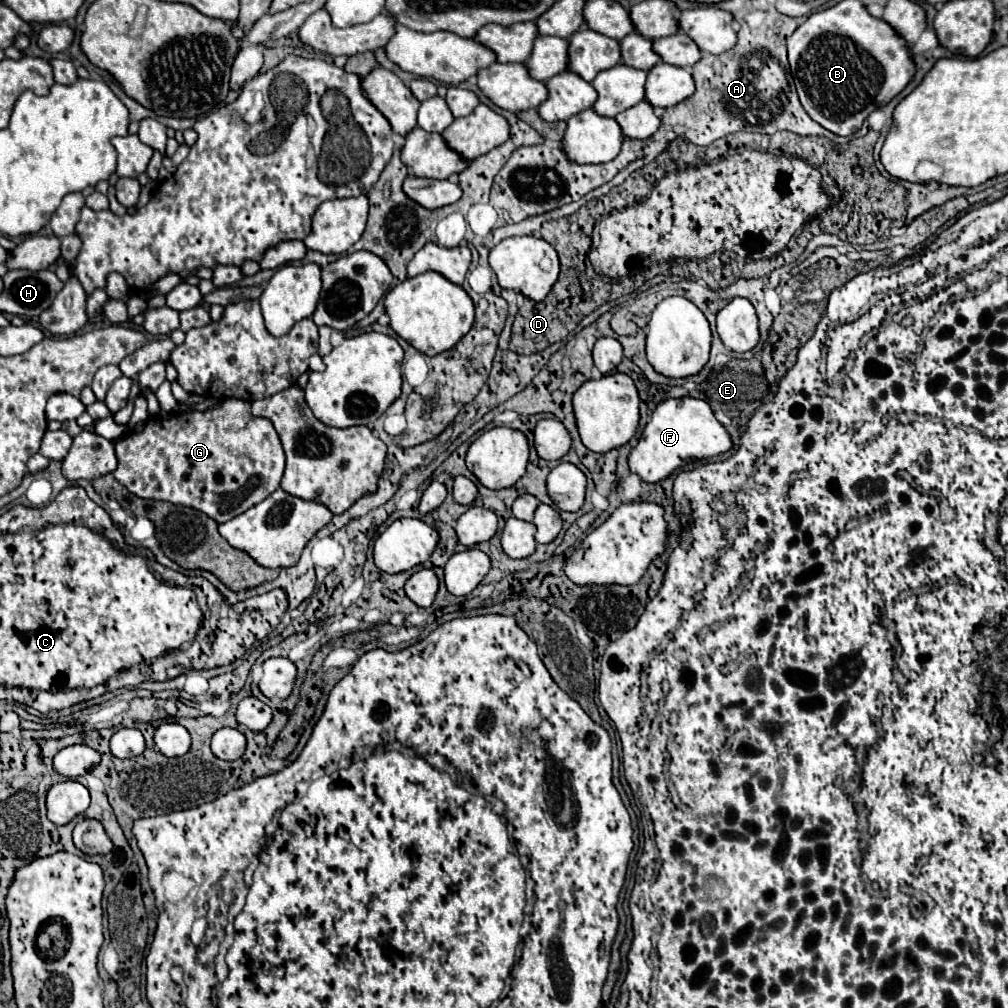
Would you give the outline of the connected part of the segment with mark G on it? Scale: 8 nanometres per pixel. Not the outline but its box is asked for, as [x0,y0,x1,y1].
[113,399,285,523]

